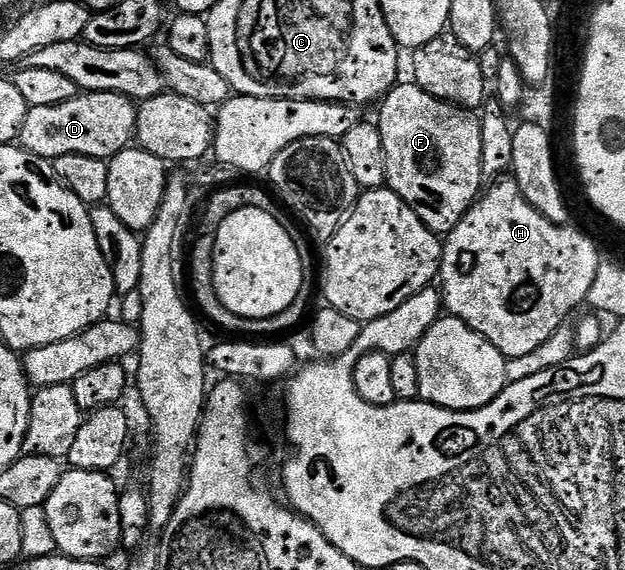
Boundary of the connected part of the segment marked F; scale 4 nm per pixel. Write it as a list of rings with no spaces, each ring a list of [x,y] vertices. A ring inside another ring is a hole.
[[[413,82],[395,84],[380,107],[382,113],[376,117],[376,123],[384,138],[386,184],[417,214],[420,222],[428,226],[428,230],[436,234],[451,232],[484,188],[480,166],[481,119],[473,111],[437,100]]]

